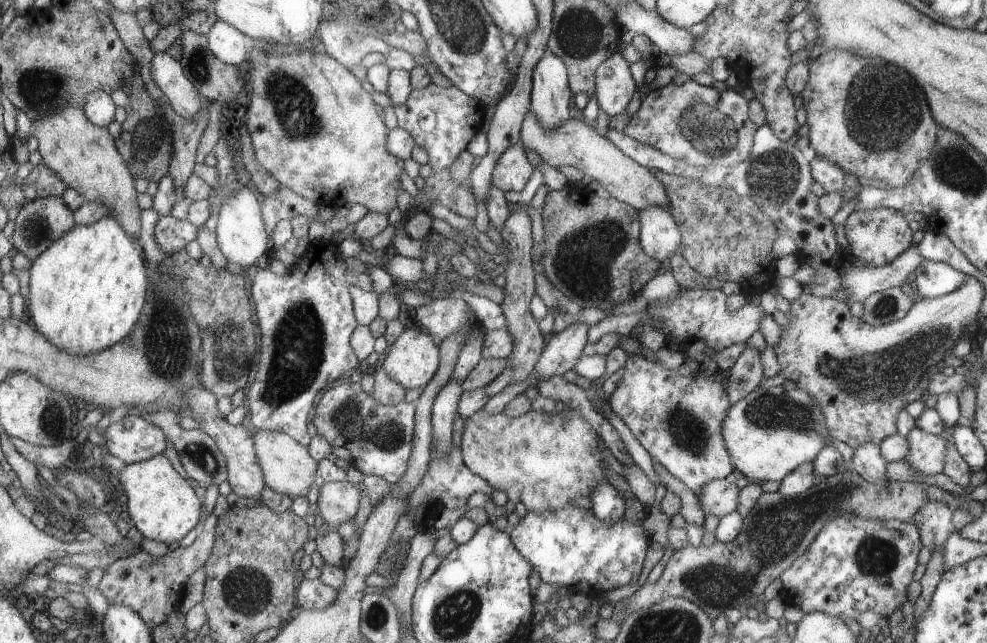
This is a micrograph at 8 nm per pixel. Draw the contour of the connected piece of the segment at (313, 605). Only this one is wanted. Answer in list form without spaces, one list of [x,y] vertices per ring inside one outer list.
[[[302,578],[296,600],[301,608],[310,611],[322,611],[336,603],[338,592],[330,586],[323,584],[319,579],[306,580]]]

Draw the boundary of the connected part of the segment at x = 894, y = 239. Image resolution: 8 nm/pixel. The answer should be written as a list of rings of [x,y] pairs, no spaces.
[[[890,208],[856,209],[848,216],[844,224],[846,239],[850,243],[850,254],[864,267],[882,267],[893,262],[900,254],[913,246],[913,231],[908,221],[907,216]]]

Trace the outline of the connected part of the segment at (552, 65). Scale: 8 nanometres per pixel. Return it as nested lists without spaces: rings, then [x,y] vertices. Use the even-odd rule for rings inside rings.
[[[546,52],[531,77],[531,112],[550,130],[575,115],[573,103],[564,62],[552,52]]]

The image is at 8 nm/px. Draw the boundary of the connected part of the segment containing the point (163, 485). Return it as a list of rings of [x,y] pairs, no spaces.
[[[164,454],[144,463],[126,464],[119,472],[120,482],[128,499],[131,524],[144,535],[144,538],[169,546],[172,542],[184,538],[198,525],[202,500],[194,494],[194,488],[186,478],[180,476],[180,472],[181,470]]]

